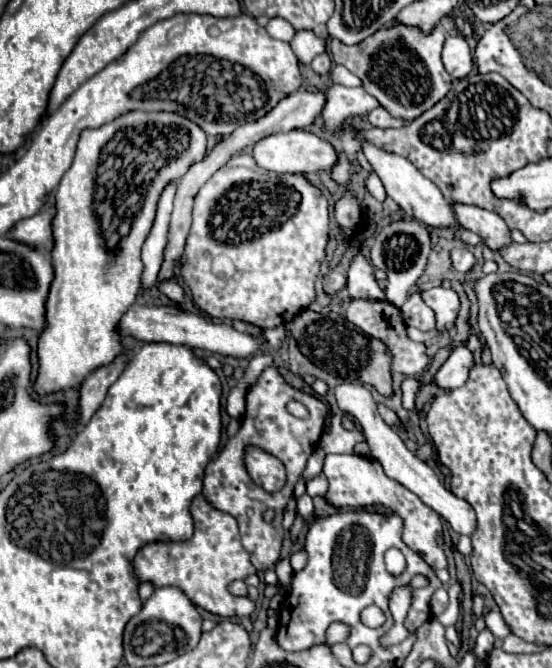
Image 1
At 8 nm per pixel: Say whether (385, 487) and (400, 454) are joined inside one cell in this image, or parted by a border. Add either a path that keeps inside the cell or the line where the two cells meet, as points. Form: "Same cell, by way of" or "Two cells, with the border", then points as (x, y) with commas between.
Two cells, with the border (371, 456), (380, 462), (380, 465), (382, 465), (390, 479), (395, 479), (398, 483), (404, 485), (406, 489), (415, 493), (428, 507), (435, 511)

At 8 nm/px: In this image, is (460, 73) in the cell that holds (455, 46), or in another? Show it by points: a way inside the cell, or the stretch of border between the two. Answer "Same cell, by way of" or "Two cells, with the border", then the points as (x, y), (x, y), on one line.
Same cell, by way of (459, 60)

